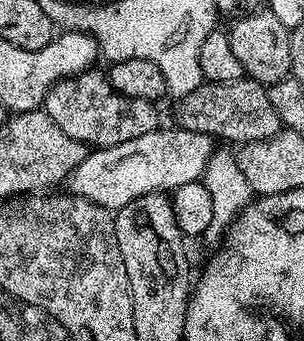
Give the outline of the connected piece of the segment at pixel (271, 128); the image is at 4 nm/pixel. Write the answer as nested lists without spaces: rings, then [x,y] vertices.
[[[244,78],[228,84],[204,82],[197,90],[178,101],[174,123],[186,132],[204,132],[216,141],[228,140],[234,146],[252,144],[258,140],[268,140],[281,130],[277,110],[269,102],[268,85]]]

